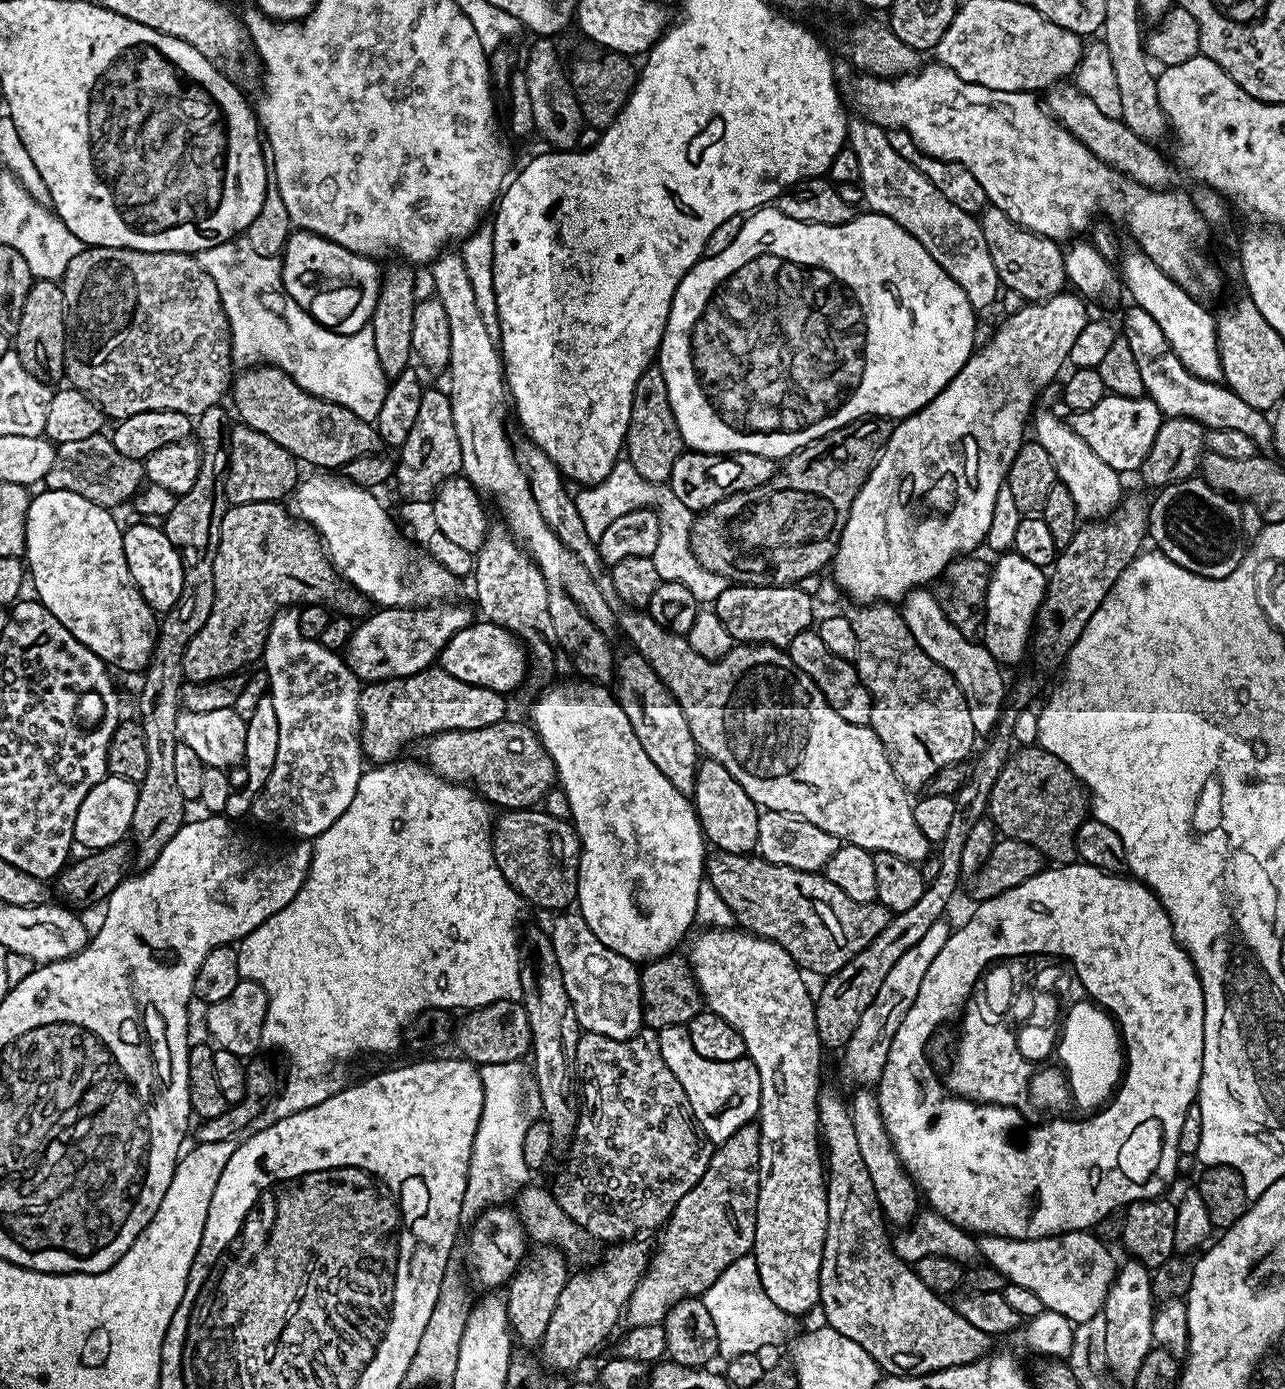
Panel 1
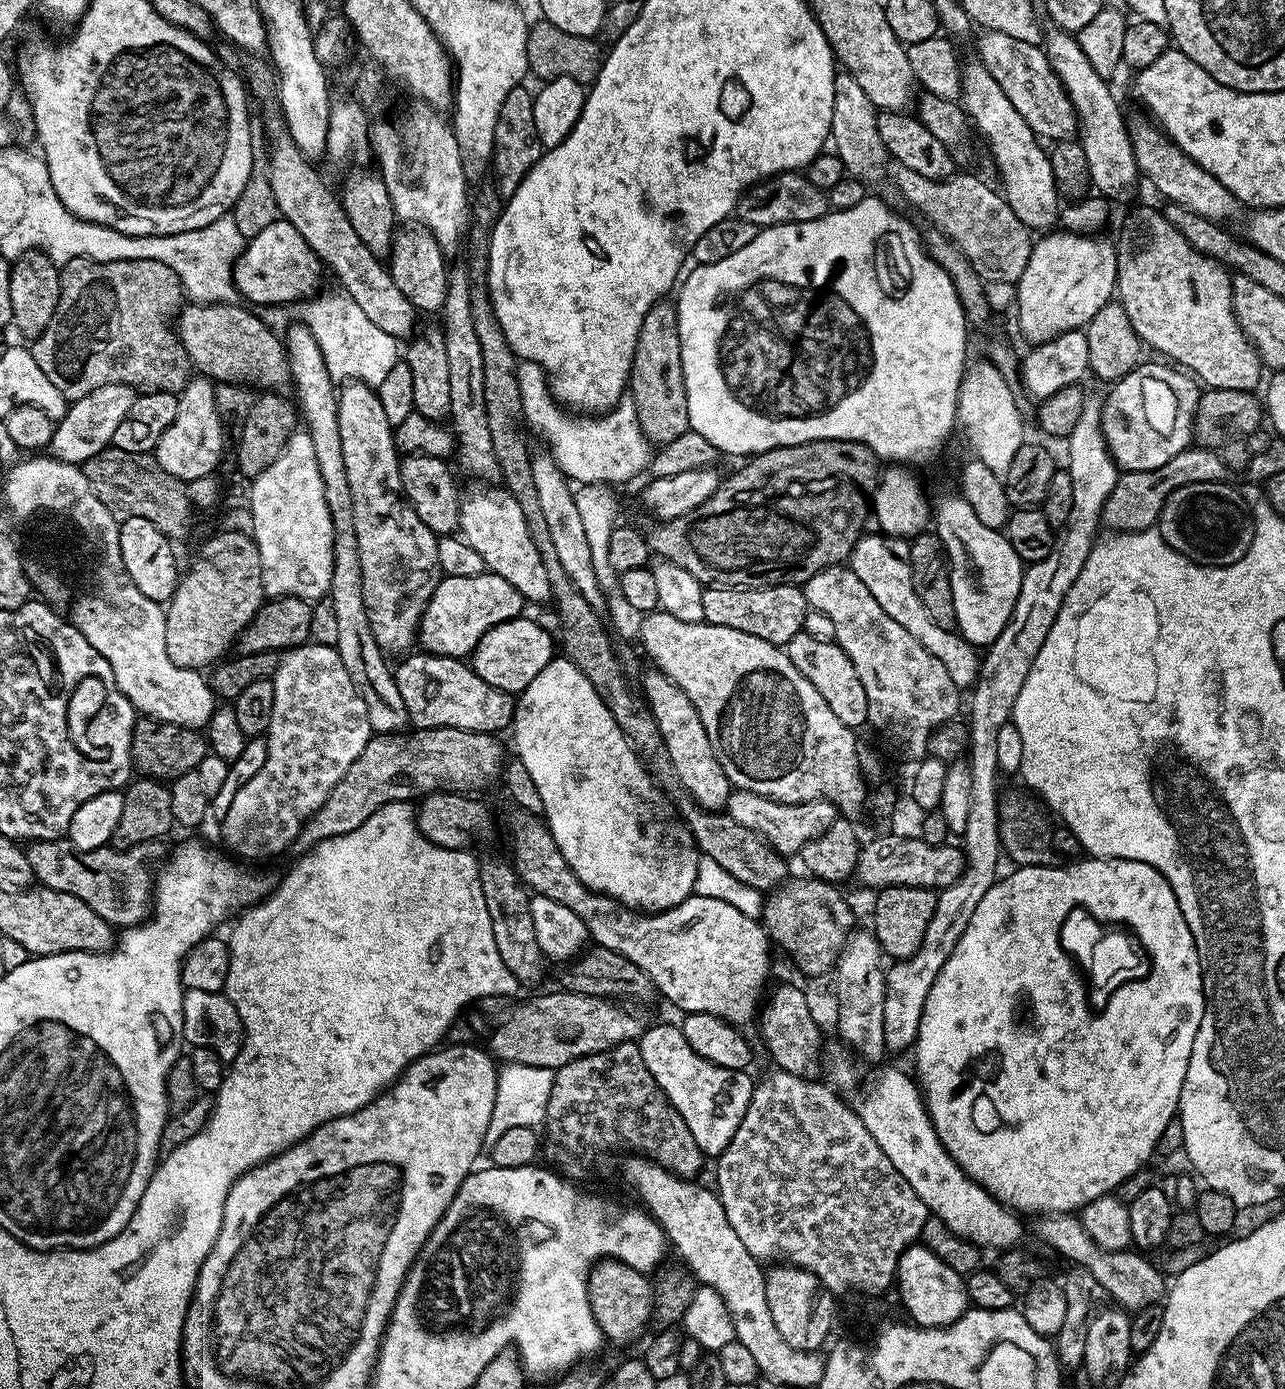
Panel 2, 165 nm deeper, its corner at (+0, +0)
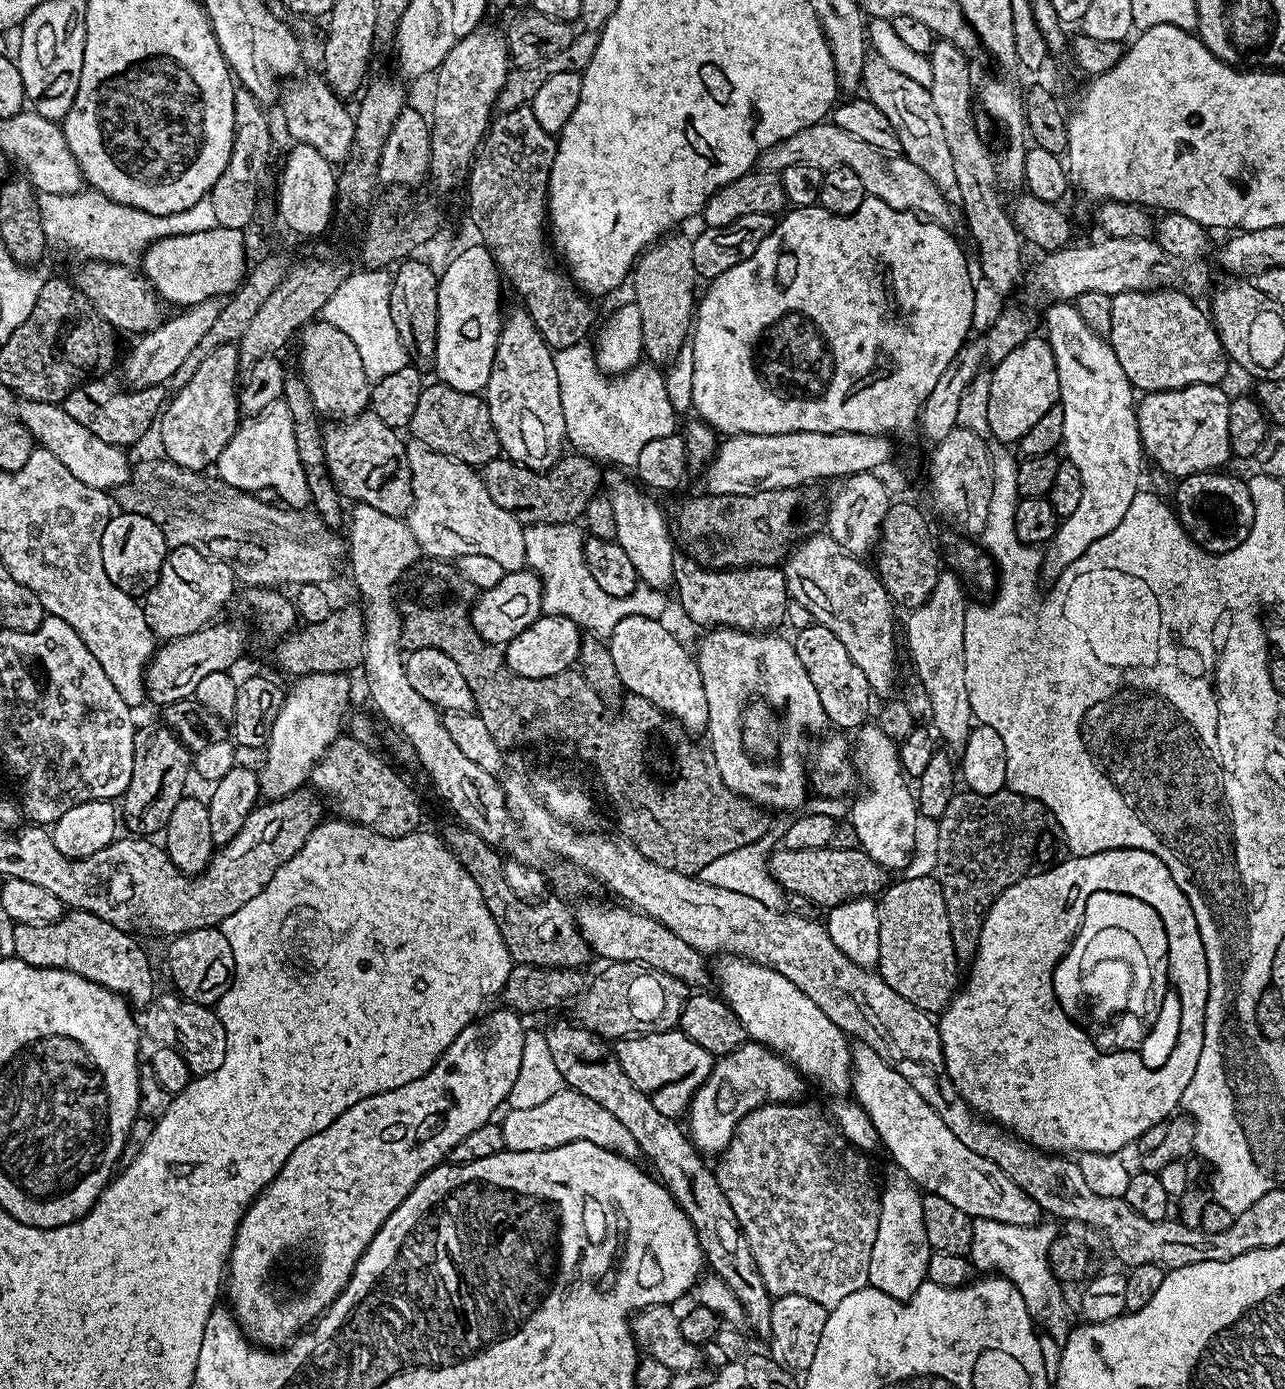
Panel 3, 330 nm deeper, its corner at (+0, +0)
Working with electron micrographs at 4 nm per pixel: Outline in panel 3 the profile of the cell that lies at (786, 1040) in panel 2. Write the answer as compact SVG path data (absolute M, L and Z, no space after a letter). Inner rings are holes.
M588 900L585 904L575 905L574 915L576 925L589 948L604 962L634 962L644 964L647 968L662 970L674 978L678 978L689 989L700 990L708 980L708 964L705 953L699 952L678 934L674 934L666 926L659 924L653 916L646 916L643 912L625 906L620 902L603 904L600 900Z

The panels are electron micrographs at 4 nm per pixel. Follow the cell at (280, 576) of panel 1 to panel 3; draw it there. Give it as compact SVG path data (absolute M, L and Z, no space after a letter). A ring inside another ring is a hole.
M190 546L169 548L162 562L162 570L158 574L158 582L154 582L152 589L145 592L142 597L146 626L150 626L153 636L160 642L177 640L186 634L194 634L200 628L209 627L219 617L216 615L227 606L235 588L238 588L238 581L230 566L203 556L201 552Z

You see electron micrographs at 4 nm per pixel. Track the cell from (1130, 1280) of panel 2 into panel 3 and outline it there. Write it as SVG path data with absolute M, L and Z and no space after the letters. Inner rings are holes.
M863 1042L851 1045L852 1082L855 1101L864 1109L874 1126L879 1143L892 1155L895 1167L905 1172L917 1188L925 1193L933 1192L938 1198L958 1206L973 1219L1005 1222L1007 1225L1035 1227L1043 1217L1043 1212L1036 1202L1023 1191L994 1162L984 1155L969 1150L934 1114L934 1110L884 1060L883 1056Z

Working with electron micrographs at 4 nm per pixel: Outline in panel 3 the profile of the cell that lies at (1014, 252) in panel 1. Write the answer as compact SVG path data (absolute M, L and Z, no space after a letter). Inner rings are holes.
M826 120L807 127L806 130L800 130L790 138L767 148L761 153L758 164L763 171L779 172L790 165L812 165L823 172L836 167L848 167L856 172L869 197L886 202L892 209L913 211L933 223L943 225L951 232L962 222L959 211L949 205L949 199L939 186L924 170L915 166L914 162L910 162L903 154L884 151L870 142L863 142L854 134L849 134L837 124Z

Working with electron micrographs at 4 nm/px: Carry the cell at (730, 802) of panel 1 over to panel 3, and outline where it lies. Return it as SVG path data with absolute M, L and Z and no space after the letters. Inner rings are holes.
M632 616L626 617L615 626L607 648L614 658L615 669L623 687L631 695L646 698L654 706L664 711L665 716L676 720L689 734L703 733L707 726L707 702L705 687L702 684L702 674L694 659L693 653L684 649L684 644L667 628L663 619L655 620L652 617Z

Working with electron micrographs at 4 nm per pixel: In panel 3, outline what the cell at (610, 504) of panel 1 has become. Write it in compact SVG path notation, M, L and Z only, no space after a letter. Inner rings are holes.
M554 523L554 524L532 524L527 525L524 530L524 541L526 542L526 560L527 567L536 572L537 576L543 582L543 615L548 616L565 616L569 613L568 602L582 602L582 618L580 622L588 631L594 630L596 633L609 637L615 626L626 617L642 616L652 617L655 620L663 619L666 610L667 596L659 589L650 588L642 584L629 596L618 596L613 591L607 589L593 576L589 568L588 561L585 558L584 541L586 539L583 529L577 523Z

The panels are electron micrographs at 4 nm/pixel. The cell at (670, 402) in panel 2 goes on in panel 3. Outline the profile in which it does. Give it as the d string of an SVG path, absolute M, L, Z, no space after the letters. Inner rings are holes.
M668 234L658 239L651 248L645 248L630 276L630 285L636 291L634 302L642 314L644 356L657 366L664 366L683 348L685 351L694 328L698 303L697 293L692 293L698 283L692 253L693 237L676 235Z

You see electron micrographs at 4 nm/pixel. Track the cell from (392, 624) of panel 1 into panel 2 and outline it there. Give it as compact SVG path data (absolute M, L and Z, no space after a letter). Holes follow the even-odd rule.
M486 570L482 574L474 574L474 578L444 576L420 619L419 647L434 656L471 657L486 630L495 624L517 619L524 607L526 601L521 592L514 590L514 586L496 572Z

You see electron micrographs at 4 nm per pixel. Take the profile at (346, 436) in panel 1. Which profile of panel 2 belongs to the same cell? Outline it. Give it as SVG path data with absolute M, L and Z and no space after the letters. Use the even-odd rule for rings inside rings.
M239 303L228 304L197 304L185 305L176 318L176 333L183 348L187 352L195 371L217 383L248 383L258 384L260 389L270 392L280 392L284 387L291 385L288 352L284 347L283 339L277 331L265 323L259 313L252 313L249 307Z

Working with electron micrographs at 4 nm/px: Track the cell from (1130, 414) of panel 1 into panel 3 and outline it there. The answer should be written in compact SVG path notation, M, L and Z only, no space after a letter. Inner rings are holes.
M1191 384L1185 388L1149 392L1135 405L1140 442L1147 459L1175 478L1223 469L1232 456L1230 446L1230 396L1215 384Z

